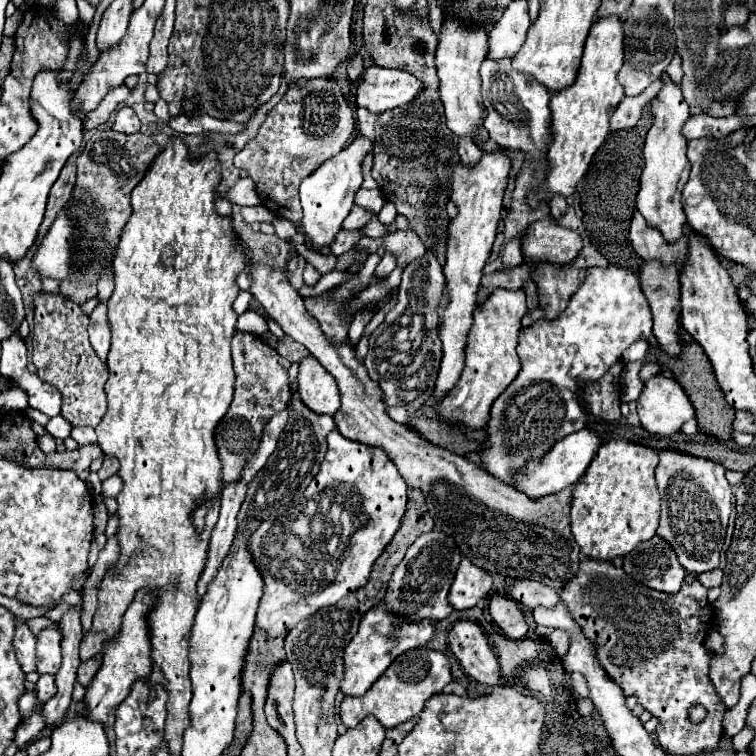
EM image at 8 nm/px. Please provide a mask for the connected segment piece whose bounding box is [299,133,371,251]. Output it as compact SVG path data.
M359 133L349 147L345 147L339 155L335 155L331 161L323 163L315 173L311 173L309 177L303 179L303 183L299 187L301 205L303 205L301 229L307 237L307 241L311 243L313 251L321 251L323 247L329 247L333 243L335 235L339 233L343 219L349 215L355 193L359 191L359 187L363 183L361 159L367 151L371 151L371 141Z

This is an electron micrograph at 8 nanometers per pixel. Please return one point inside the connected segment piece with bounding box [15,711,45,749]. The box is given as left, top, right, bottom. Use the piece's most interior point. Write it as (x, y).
(32, 726)

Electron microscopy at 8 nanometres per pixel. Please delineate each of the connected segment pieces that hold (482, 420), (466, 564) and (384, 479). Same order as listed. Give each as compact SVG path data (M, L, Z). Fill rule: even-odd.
M495 289L483 305L475 309L475 323L467 337L465 349L465 369L459 383L447 397L439 403L441 417L447 421L459 421L473 429L483 429L489 417L491 403L507 389L507 385L519 375L521 361L517 355L517 333L521 329L521 319L527 313L525 291L517 289Z
M465 557L455 573L455 581L449 591L449 601L459 611L475 607L481 599L487 597L491 587L493 587L493 577Z
M337 429L327 437L327 453L321 463L319 473L313 477L309 487L291 505L285 507L279 517L271 517L261 523L249 541L251 557L255 567L263 577L263 597L257 609L257 627L267 633L267 639L275 639L289 633L297 623L315 615L323 607L335 605L339 599L363 587L369 579L375 559L389 545L393 535L401 525L401 517L407 509L407 483L399 475L395 463L379 447L369 447L363 443L347 441ZM291 529L311 529L309 539L313 541L313 551L321 549L327 555L313 555L301 537L291 533ZM319 543L327 543L319 547Z

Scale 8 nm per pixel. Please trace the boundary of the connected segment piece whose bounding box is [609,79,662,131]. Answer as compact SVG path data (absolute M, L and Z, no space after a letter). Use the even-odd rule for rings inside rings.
M657 79L641 94L637 95L637 97L625 97L625 99L617 105L615 113L609 117L611 131L619 131L619 129L629 129L629 127L633 127L633 125L639 121L643 107L657 95L661 87L662 83Z

